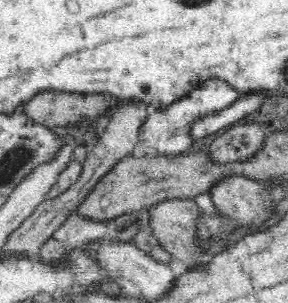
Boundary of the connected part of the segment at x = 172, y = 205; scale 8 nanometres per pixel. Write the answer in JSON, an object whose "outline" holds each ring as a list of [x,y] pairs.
{"outline":[[[170,199],[151,207],[148,212],[149,231],[173,258],[181,260],[187,268],[191,269],[196,267],[197,264],[201,264],[201,262],[197,262],[197,259],[205,254],[207,248],[194,244],[193,229],[197,222],[197,216],[201,212],[194,199]]]}

